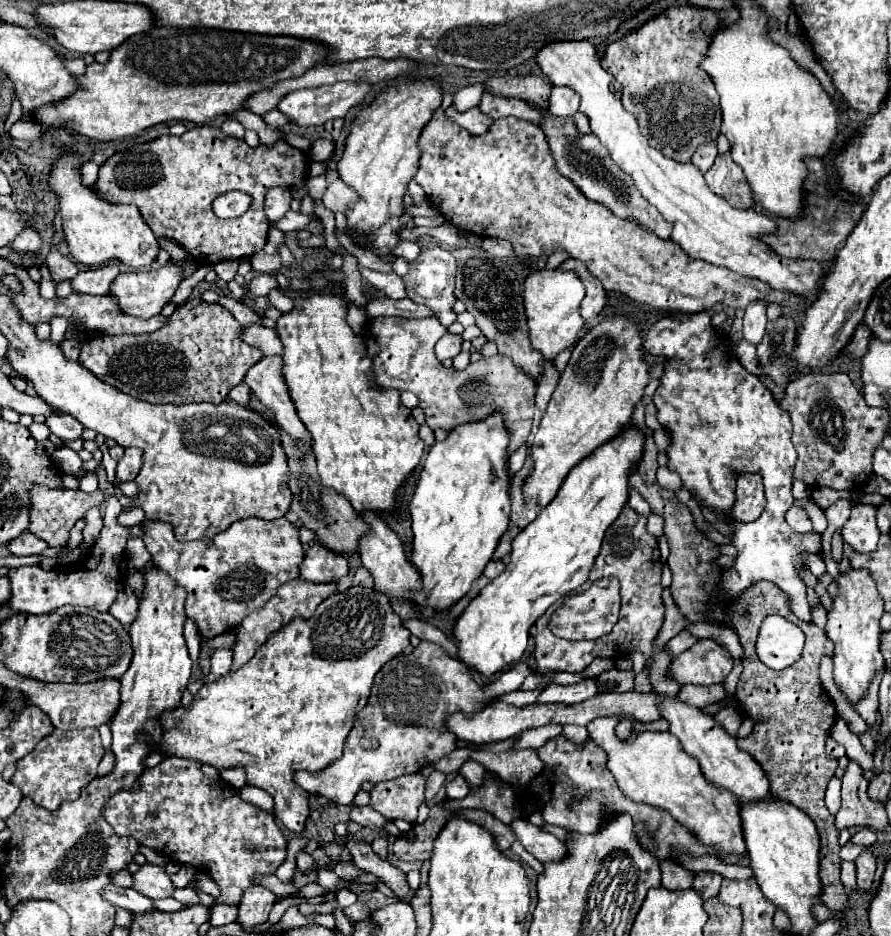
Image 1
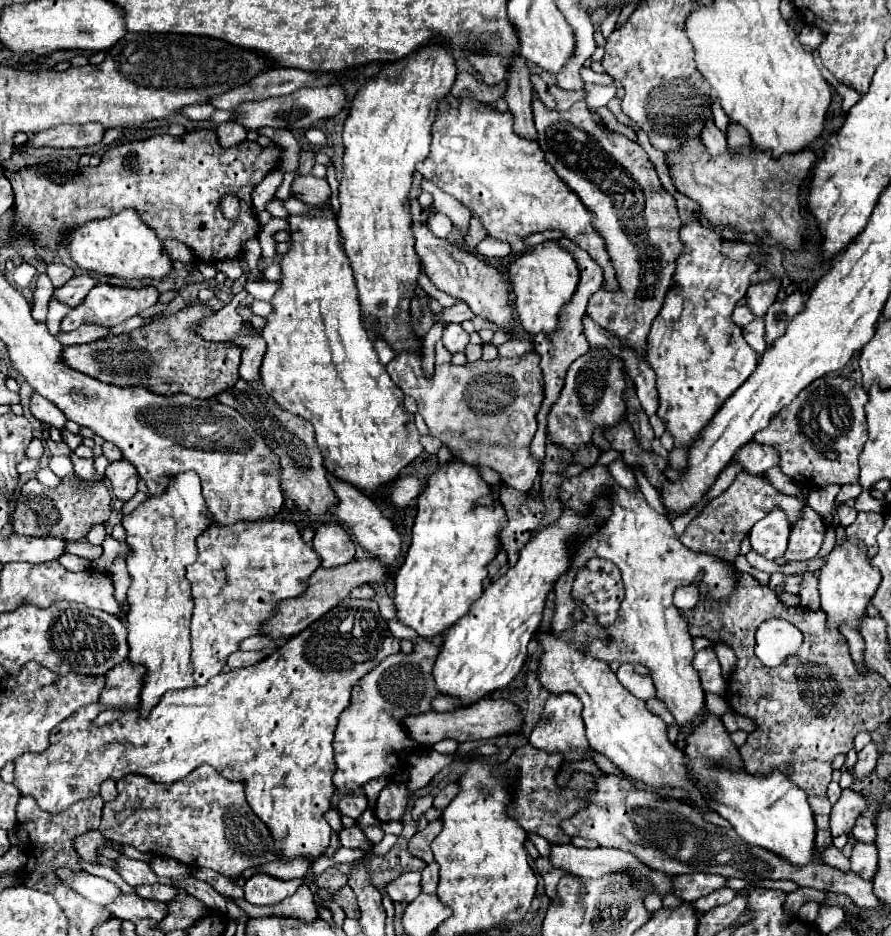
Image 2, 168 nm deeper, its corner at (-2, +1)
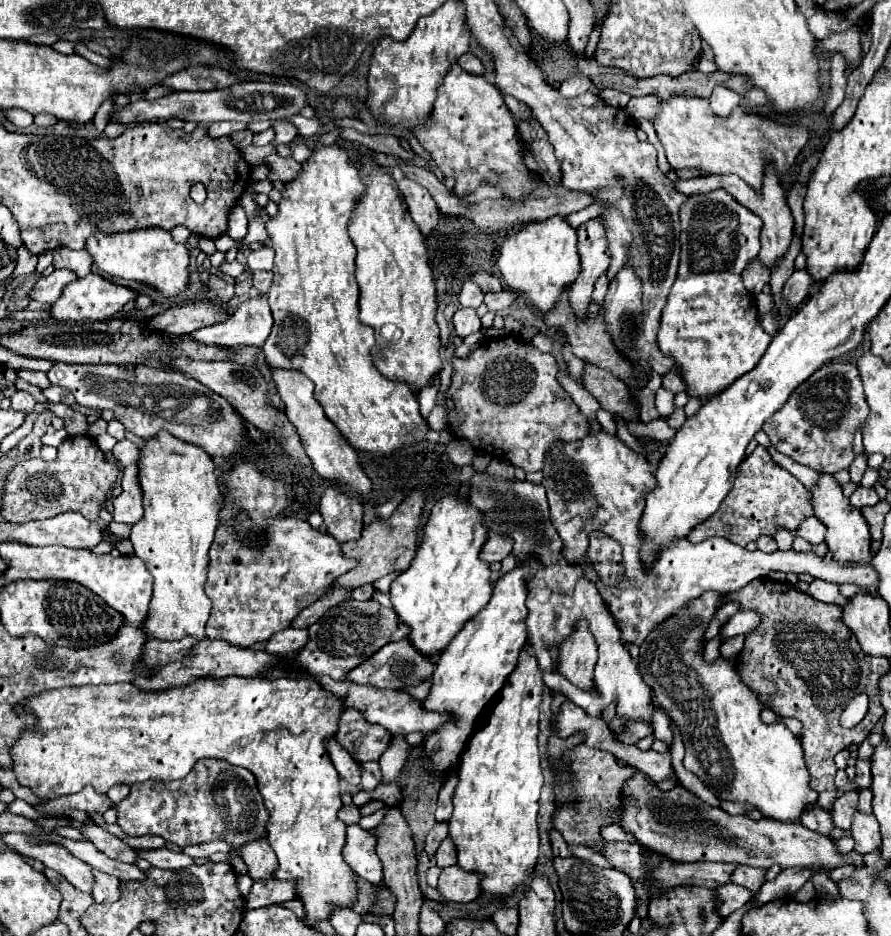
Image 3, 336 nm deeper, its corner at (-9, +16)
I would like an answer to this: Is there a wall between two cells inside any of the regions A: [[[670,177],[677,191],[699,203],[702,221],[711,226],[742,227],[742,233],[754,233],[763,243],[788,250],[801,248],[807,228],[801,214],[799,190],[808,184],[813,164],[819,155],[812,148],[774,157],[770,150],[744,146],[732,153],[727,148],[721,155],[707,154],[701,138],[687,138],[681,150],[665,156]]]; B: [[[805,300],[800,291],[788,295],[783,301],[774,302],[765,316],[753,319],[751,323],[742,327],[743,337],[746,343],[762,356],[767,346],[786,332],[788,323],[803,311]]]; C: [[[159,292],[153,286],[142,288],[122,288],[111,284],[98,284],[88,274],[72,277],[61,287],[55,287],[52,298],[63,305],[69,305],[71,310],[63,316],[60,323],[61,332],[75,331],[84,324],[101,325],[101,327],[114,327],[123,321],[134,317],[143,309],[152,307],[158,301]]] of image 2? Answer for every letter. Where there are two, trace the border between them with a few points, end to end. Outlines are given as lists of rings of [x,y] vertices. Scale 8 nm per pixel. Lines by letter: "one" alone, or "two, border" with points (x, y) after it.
A: one
B: two, border (763, 317), (764, 339), (767, 345)
C: two, border (97, 284), (85, 295), (83, 300), (71, 308)

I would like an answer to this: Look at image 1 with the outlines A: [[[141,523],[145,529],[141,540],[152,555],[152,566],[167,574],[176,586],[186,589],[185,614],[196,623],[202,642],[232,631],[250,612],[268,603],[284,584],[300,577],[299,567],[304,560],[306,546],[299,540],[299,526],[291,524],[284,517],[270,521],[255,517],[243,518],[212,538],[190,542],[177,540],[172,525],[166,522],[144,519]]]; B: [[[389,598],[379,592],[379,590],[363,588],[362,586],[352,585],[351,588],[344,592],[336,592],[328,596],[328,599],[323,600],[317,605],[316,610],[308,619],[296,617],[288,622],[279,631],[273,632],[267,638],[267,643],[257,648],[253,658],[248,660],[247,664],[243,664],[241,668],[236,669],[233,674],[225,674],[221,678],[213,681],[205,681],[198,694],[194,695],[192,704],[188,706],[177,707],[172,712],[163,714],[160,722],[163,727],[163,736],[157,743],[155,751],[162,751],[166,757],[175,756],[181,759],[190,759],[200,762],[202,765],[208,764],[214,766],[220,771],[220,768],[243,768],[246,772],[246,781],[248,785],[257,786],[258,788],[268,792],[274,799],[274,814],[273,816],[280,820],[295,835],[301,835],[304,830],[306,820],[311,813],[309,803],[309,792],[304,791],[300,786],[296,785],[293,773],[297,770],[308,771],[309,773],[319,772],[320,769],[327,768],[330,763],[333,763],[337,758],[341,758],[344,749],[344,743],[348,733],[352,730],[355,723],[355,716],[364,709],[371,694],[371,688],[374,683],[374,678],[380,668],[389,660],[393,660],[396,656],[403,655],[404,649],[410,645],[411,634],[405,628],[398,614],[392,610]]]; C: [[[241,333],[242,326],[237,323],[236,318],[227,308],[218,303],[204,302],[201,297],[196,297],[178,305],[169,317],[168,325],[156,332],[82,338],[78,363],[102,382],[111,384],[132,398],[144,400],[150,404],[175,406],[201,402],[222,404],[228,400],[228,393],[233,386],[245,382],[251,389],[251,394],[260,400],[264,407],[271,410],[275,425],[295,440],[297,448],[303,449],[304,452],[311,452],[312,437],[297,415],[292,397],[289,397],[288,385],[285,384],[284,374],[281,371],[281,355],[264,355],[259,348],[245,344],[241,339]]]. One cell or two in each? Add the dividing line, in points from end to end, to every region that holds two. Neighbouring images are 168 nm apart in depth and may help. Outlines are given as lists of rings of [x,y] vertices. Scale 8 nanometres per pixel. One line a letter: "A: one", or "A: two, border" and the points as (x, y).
A: one
B: one
C: two, border (265, 355), (247, 371), (243, 381)

